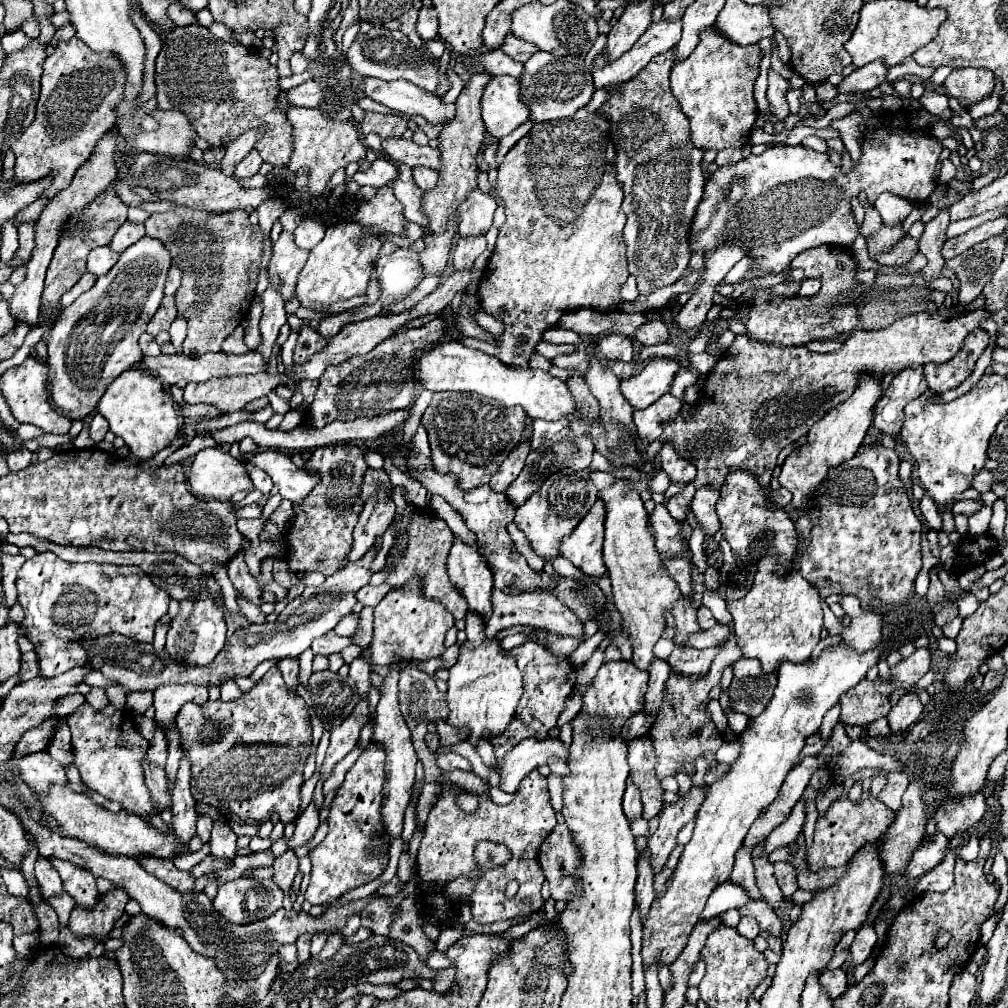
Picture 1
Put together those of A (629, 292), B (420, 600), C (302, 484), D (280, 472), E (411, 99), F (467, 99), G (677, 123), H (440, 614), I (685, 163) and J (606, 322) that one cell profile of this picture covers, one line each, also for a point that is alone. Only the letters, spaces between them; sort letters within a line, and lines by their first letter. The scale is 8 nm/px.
A
B H
C D
E
F
G I
J

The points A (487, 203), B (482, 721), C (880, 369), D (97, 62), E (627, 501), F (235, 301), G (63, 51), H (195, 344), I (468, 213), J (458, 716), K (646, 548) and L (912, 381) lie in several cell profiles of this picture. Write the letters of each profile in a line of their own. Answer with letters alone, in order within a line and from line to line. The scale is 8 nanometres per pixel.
A I
B J
C
D G
E K
F H
L

